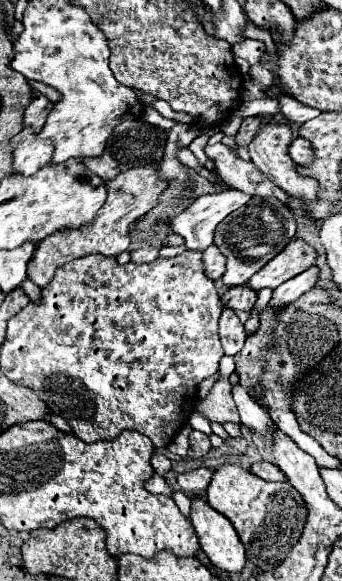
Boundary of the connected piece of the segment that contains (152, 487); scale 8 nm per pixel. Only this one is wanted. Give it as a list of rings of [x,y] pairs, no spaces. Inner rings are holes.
[[[154,473],[154,477],[152,477],[152,479],[148,479],[145,484],[145,488],[153,494],[171,496],[173,493],[173,489],[166,481],[164,481],[164,477],[162,477],[162,475],[158,475],[158,473]]]

